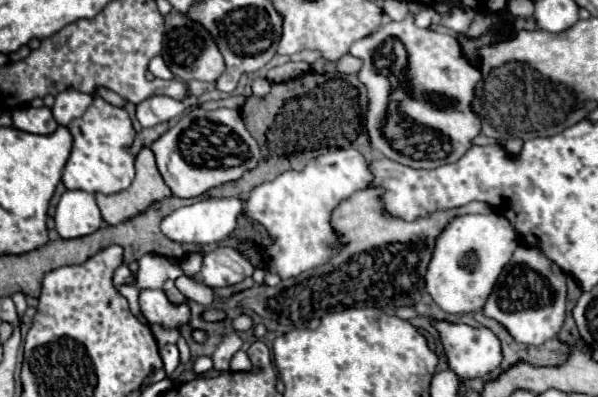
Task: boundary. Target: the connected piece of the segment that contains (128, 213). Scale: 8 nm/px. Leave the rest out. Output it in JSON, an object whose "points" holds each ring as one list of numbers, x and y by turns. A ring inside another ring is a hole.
{"points":[[143,147,135,159,135,179,129,189,115,195,97,193,97,205,107,225,117,225,143,213,153,201,169,197,171,191,161,179,155,165,155,155,149,147]]}

